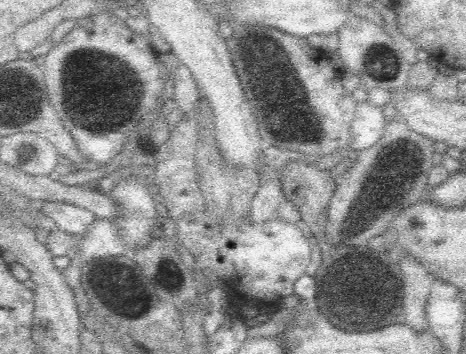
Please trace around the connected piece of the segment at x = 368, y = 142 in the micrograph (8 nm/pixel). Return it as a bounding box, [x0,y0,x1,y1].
[350,102,386,152]

